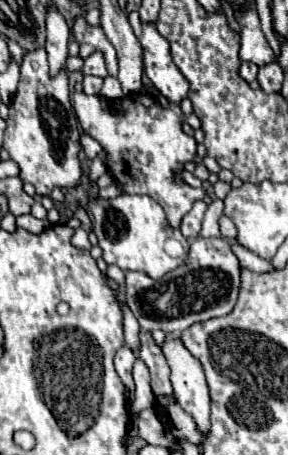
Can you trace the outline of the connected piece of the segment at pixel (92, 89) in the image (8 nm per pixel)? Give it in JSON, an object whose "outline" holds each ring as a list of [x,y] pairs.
{"outline":[[[85,76],[83,78],[83,92],[85,94],[99,94],[101,86],[103,86],[103,80],[99,76]]]}

